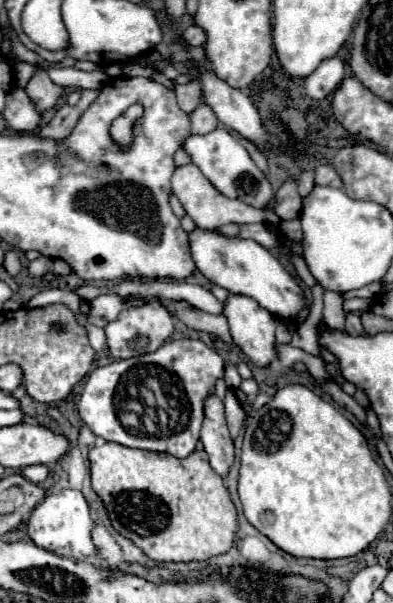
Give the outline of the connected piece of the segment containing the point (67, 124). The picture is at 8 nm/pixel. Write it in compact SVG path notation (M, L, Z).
M81 90L81 100L75 106L61 106L55 116L39 130L39 136L47 136L47 138L55 138L55 140L63 140L67 138L67 134L71 134L71 130L75 128L77 120L81 118L81 114L89 108L89 104L99 96L99 90Z

